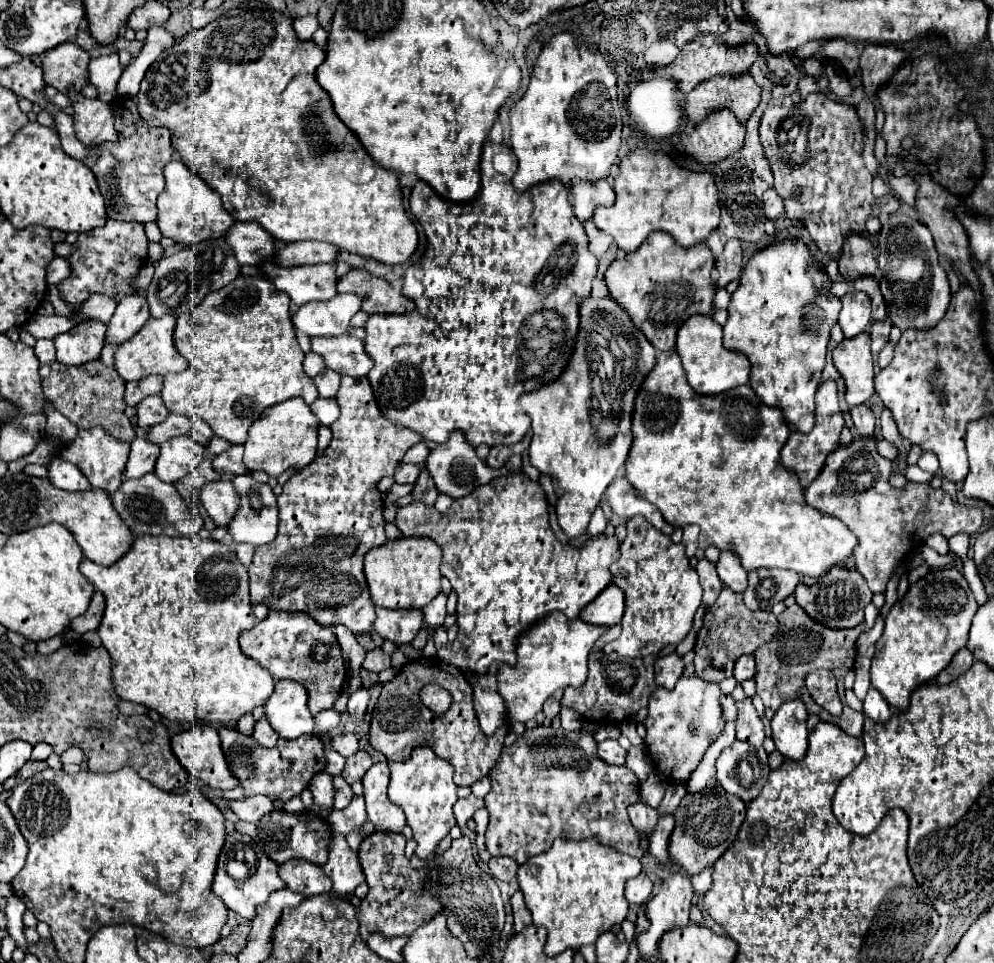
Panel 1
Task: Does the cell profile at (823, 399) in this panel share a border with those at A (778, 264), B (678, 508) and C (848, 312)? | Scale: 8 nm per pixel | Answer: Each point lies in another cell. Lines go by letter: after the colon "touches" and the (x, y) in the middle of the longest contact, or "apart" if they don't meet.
A: touches (814, 415)
B: touches (787, 468)
C: apart

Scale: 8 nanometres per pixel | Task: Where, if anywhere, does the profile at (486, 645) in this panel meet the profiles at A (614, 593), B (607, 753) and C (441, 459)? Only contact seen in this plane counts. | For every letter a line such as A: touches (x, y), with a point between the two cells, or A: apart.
A: touches (593, 599)
B: apart
C: touches (475, 489)

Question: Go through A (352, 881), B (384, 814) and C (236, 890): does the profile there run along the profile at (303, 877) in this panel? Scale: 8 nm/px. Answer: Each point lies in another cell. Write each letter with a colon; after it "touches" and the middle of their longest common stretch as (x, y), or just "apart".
A: touches (328, 876)
B: apart
C: touches (281, 877)

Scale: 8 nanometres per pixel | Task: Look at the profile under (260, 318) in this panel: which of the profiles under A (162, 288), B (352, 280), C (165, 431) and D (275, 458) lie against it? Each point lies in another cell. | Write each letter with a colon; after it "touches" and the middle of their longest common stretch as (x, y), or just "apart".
A: touches (207, 293)
B: apart
C: touches (181, 415)
D: touches (269, 407)

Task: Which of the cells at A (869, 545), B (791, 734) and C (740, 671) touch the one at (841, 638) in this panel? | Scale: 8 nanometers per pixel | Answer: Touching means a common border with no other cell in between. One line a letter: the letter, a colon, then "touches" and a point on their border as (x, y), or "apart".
A: apart
B: touches (795, 699)
C: touches (755, 665)

